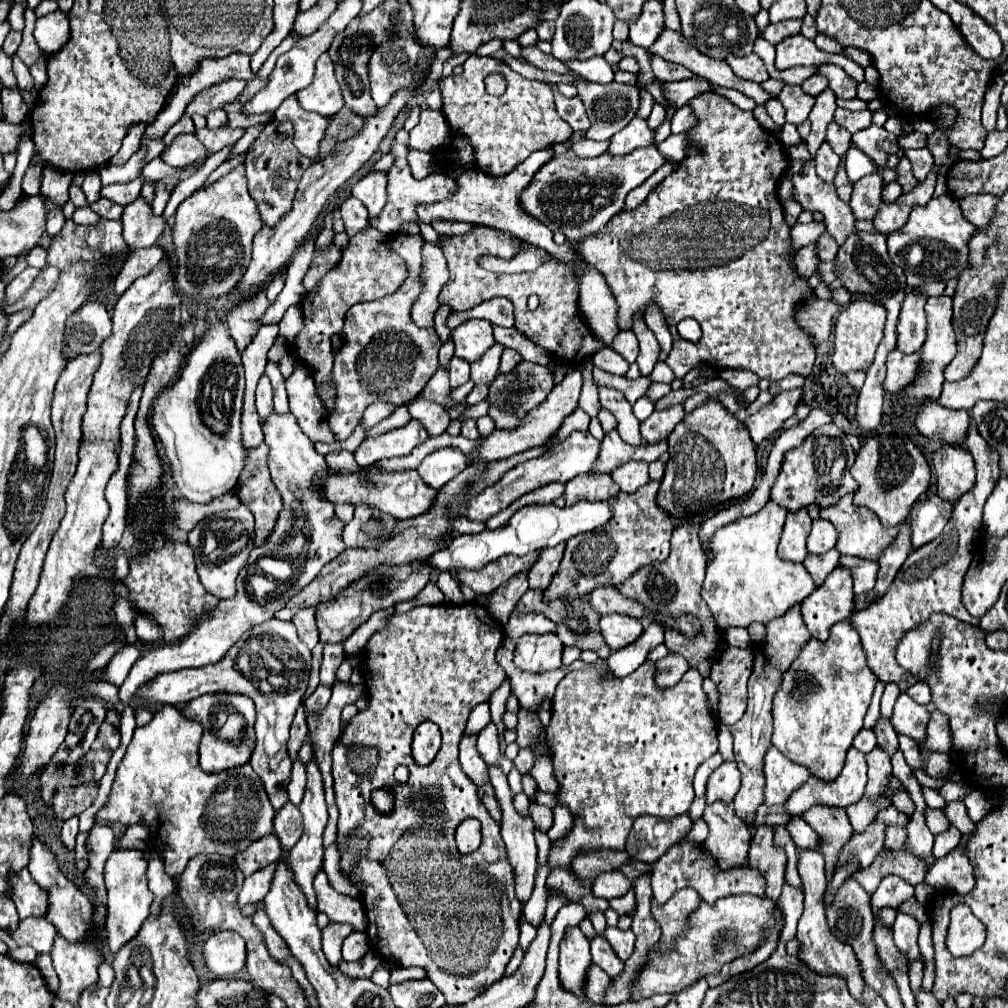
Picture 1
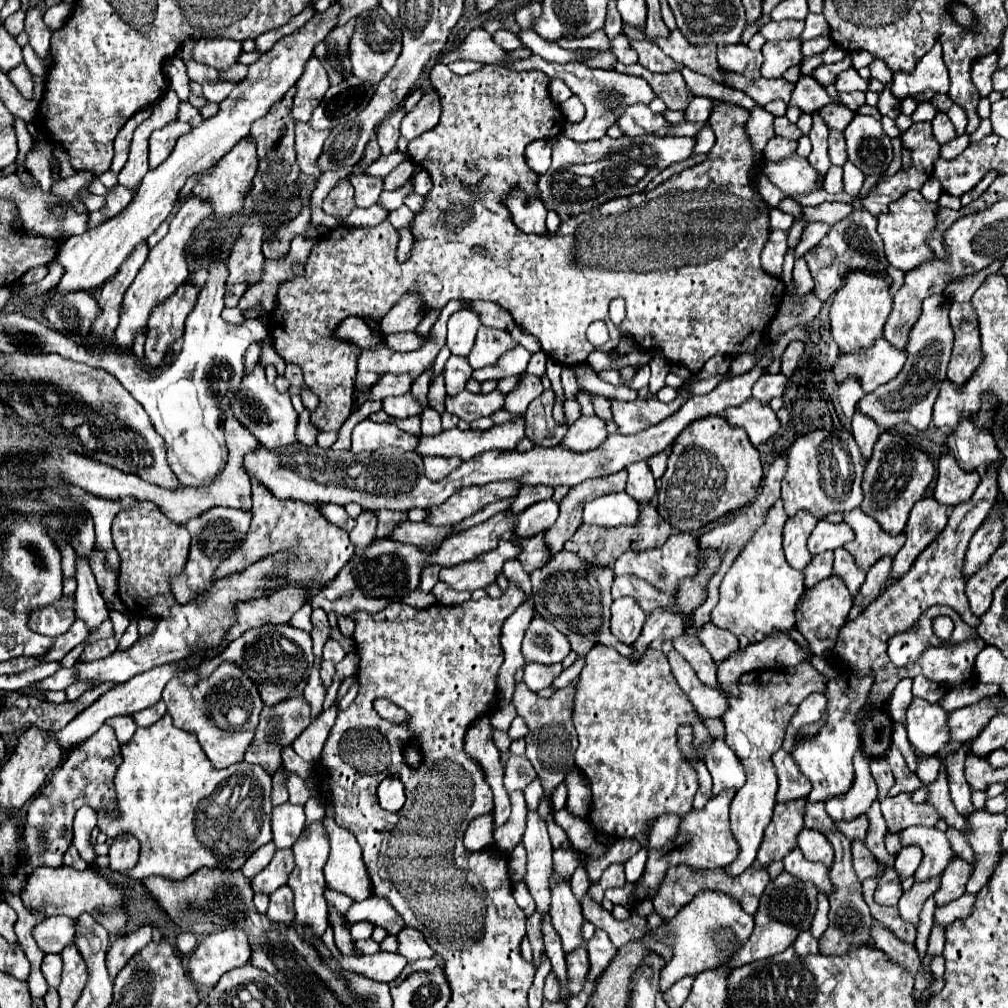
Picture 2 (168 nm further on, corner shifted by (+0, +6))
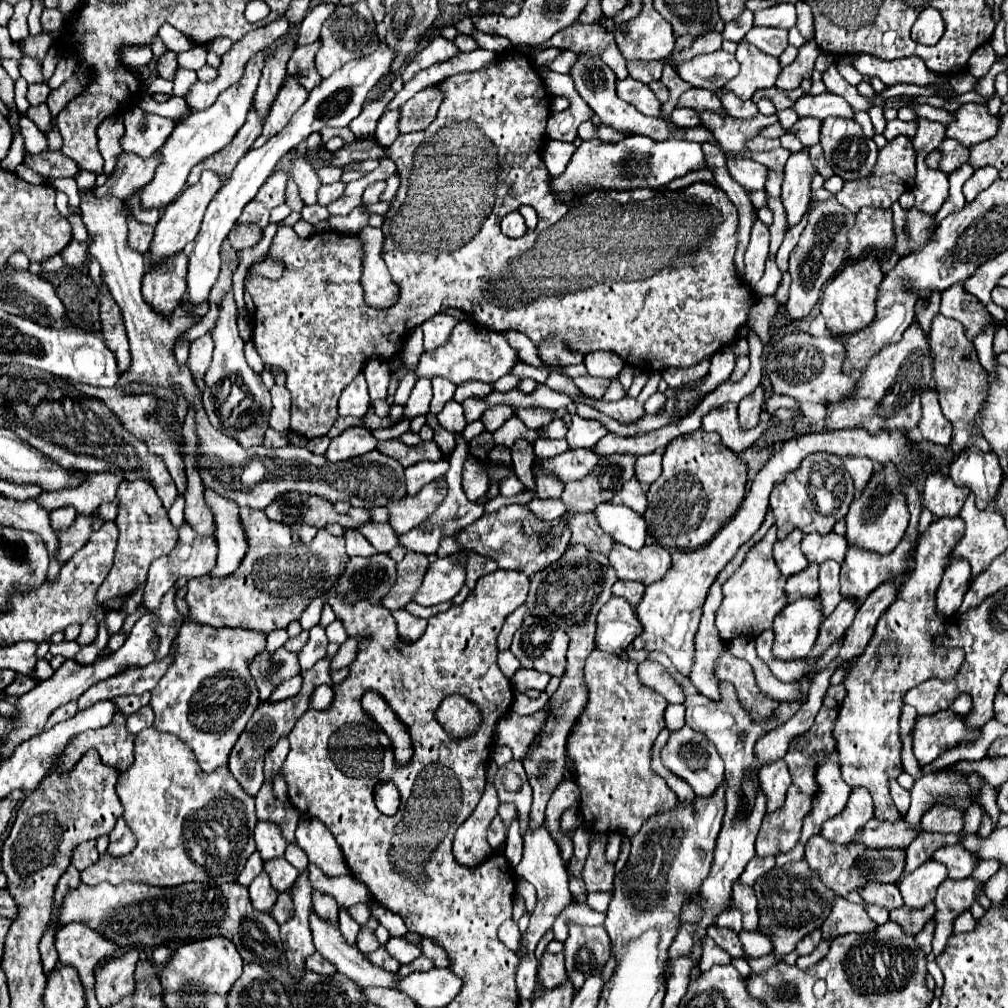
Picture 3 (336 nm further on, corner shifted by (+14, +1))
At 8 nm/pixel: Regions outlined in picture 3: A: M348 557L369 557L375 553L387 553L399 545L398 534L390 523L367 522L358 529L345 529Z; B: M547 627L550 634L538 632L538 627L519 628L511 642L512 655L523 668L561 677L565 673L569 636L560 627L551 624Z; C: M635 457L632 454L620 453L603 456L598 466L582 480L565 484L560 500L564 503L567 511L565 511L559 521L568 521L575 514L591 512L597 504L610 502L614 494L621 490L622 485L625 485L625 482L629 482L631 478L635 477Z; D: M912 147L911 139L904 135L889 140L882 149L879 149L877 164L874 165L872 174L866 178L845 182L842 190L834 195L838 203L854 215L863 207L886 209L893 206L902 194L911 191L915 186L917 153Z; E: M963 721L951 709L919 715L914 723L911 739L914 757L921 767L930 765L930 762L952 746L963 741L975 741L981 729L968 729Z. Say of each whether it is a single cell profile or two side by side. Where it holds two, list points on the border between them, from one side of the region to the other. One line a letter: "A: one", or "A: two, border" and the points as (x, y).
A: two, border (358, 529), (366, 540), (377, 552)
B: one
C: one
D: one
E: one

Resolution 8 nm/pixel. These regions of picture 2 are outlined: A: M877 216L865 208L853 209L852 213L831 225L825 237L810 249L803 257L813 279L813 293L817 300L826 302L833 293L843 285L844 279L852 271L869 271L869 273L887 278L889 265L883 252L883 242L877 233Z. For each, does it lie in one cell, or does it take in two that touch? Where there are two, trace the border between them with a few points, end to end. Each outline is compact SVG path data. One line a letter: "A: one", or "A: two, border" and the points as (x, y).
A: one

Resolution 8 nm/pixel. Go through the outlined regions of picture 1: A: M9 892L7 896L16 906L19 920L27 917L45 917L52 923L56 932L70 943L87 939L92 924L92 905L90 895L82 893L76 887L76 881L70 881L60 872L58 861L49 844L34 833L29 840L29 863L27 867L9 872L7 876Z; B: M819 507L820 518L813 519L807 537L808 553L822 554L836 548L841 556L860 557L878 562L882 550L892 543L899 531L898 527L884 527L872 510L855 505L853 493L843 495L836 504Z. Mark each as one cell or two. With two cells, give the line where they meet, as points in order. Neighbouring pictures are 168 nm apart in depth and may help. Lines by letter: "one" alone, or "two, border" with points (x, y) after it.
A: two, border (27, 867), (33, 880), (46, 894), (45, 916)
B: two, border (820, 518), (825, 518), (835, 529), (837, 533), (835, 547)

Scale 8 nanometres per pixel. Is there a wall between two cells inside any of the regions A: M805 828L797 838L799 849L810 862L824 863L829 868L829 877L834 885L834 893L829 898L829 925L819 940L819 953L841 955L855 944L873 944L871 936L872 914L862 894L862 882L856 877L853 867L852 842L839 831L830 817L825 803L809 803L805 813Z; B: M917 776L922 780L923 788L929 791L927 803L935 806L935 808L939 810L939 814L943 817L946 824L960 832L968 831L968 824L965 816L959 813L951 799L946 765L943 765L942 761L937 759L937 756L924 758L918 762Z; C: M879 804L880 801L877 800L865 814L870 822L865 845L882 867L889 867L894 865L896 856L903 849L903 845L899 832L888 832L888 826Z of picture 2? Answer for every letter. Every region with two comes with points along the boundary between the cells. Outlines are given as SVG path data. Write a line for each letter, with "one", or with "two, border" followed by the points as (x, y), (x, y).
A: two, border (805, 828), (819, 830), (827, 838), (834, 851), (833, 864), (829, 868)
B: two, border (941, 763), (935, 779), (923, 784)
C: two, border (887, 831), (884, 835), (883, 845), (889, 854), (895, 856)

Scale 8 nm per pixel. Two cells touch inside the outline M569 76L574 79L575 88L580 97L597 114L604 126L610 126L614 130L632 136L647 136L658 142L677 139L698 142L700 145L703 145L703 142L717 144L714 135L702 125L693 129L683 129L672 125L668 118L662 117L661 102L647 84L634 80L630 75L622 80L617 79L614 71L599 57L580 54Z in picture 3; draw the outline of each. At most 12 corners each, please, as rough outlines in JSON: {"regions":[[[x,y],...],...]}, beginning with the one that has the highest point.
{"regions":[[[580,54],[569,76],[604,126],[658,142],[717,144],[702,127],[638,113],[619,98],[617,77]],[[630,75],[617,79],[617,95],[638,113],[660,118],[661,102]]]}

